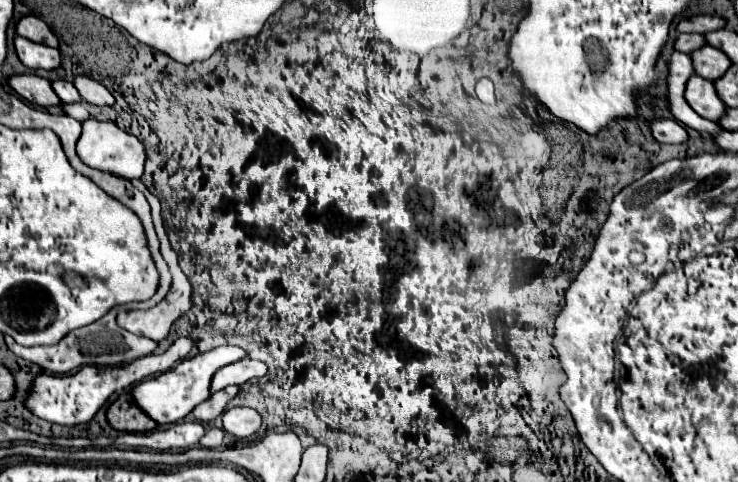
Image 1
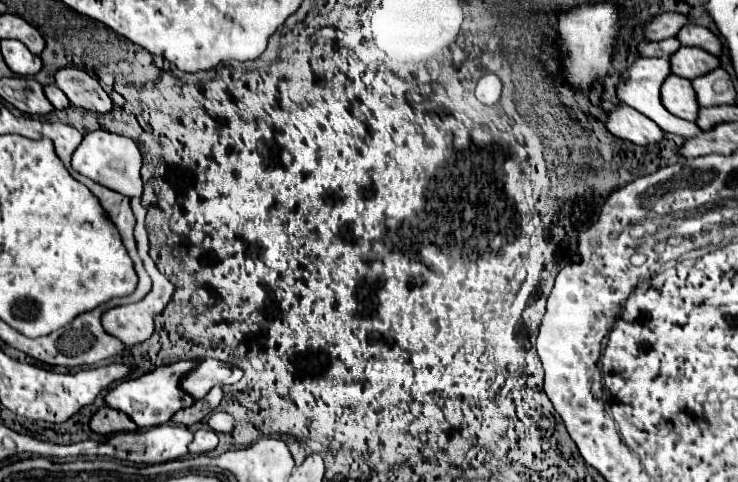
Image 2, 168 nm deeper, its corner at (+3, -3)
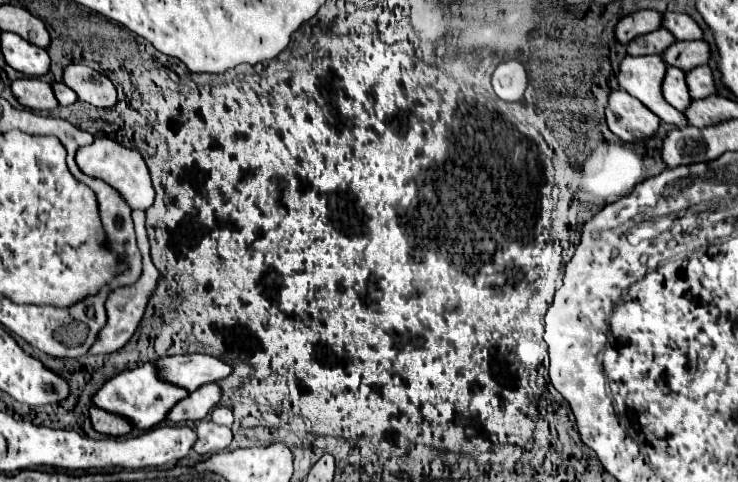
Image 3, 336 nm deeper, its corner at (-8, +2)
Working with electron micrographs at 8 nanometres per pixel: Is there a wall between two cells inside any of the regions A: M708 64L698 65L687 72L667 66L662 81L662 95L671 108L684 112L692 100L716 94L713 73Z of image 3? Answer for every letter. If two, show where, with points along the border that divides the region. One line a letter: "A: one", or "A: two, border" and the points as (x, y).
A: two, border (685, 72), (684, 80), (691, 100)

